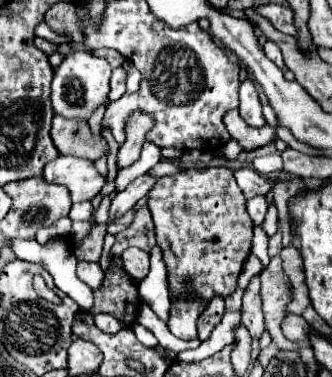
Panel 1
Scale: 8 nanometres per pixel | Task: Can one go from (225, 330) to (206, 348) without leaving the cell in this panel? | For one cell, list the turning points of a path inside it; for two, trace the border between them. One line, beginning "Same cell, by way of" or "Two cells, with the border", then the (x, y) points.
Same cell, by way of (217, 341)

